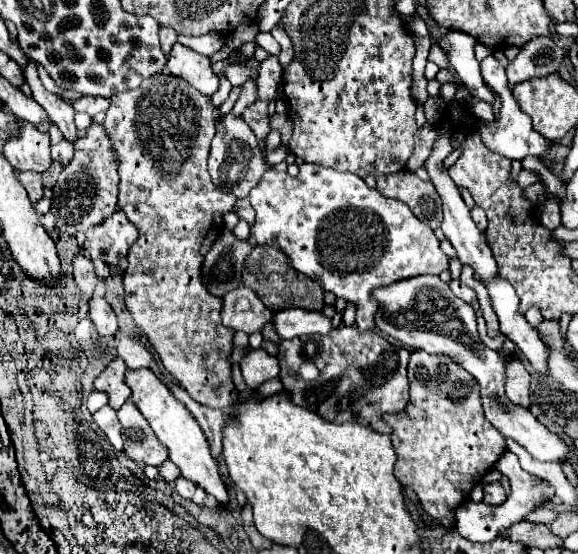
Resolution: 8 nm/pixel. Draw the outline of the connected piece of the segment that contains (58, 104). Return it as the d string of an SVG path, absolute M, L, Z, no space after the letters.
M28 60L26 62L26 68L22 70L24 72L24 78L32 90L32 98L46 110L48 118L62 130L64 138L68 138L70 142L76 140L76 126L74 126L74 108L62 100L60 96L52 94L52 92L46 92L46 88L42 86L40 82L40 76L38 76L38 70L36 70L36 62L34 60Z

